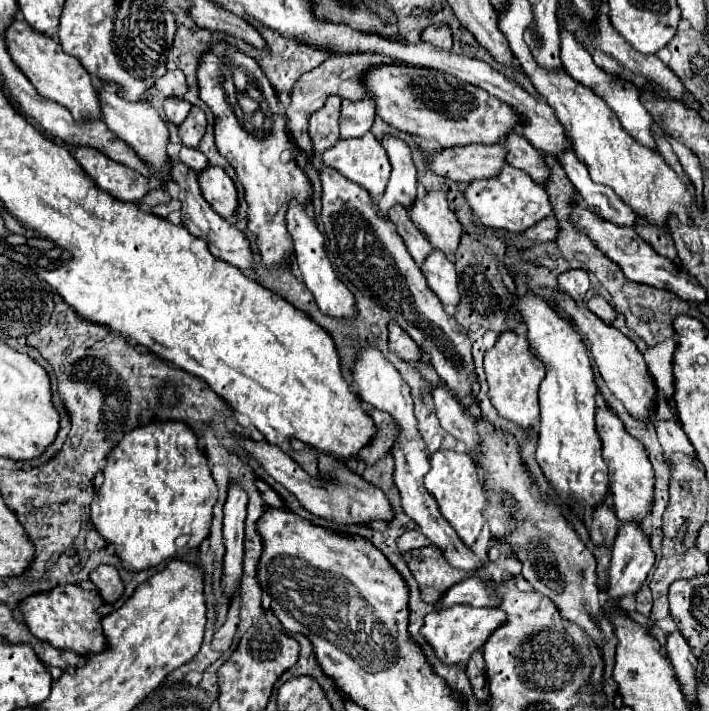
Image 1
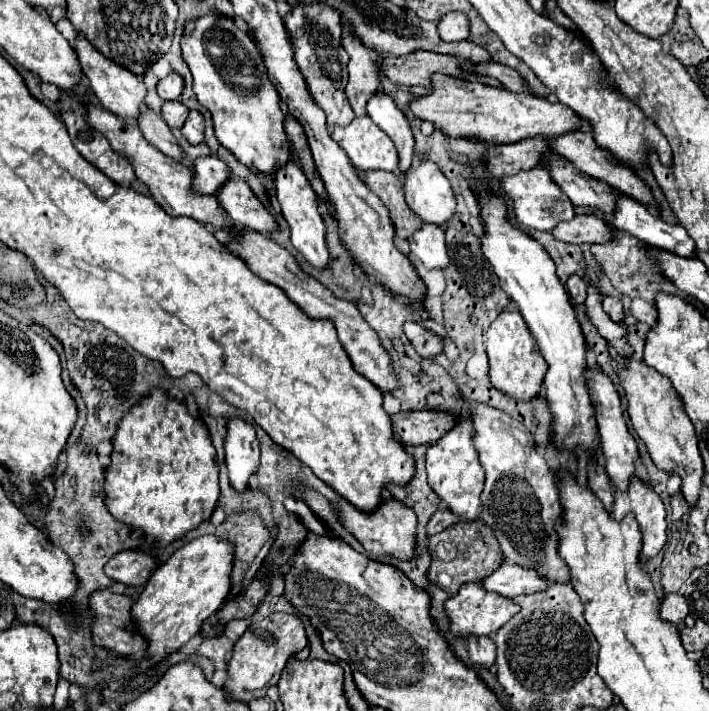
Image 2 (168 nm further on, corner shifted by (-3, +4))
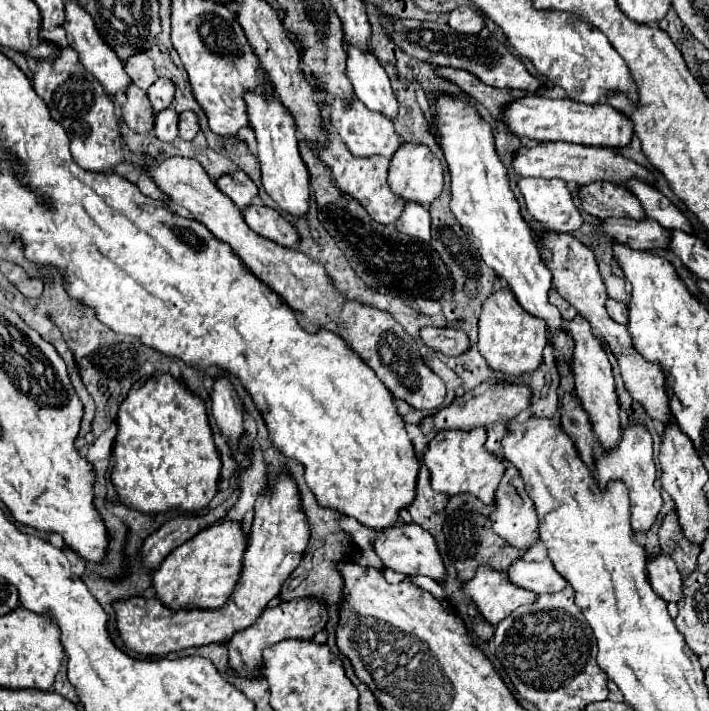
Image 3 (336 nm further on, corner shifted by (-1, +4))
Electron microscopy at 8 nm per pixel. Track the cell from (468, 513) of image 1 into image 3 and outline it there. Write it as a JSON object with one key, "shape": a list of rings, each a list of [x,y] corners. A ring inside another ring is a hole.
{"shape":[[[476,427],[470,431],[436,433],[428,443],[428,451],[424,453],[424,465],[430,471],[432,489],[448,497],[458,493],[470,493],[478,497],[484,505],[490,505],[490,501],[494,501],[494,489],[498,487],[498,477],[502,475],[502,469],[506,469],[506,463],[494,461],[494,457],[486,453],[484,443],[486,443],[484,427]]]}

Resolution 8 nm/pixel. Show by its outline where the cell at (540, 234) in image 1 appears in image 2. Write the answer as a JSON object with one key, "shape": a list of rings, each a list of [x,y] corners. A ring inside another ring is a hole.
{"shape":[[[576,215],[570,221],[564,221],[552,229],[552,235],[558,241],[572,245],[596,245],[612,241],[612,227],[608,227],[596,215]]]}

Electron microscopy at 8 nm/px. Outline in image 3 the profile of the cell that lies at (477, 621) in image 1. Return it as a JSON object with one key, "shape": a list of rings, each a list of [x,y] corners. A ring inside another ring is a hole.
{"shape":[[[482,565],[482,569],[476,571],[476,577],[464,583],[462,593],[490,625],[500,623],[516,607],[536,601],[534,593],[510,585],[506,573],[494,573],[488,565]]]}

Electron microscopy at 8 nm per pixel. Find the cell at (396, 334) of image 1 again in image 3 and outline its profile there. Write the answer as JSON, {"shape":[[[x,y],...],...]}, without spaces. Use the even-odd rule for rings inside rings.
{"shape":[[[422,327],[420,329],[420,339],[422,343],[432,349],[440,351],[444,355],[460,355],[470,347],[470,341],[464,331],[460,329],[438,329],[438,327]]]}

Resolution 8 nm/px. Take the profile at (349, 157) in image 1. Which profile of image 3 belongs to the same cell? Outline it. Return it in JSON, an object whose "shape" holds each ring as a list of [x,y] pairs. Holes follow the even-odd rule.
{"shape":[[[334,99],[330,103],[332,113],[330,113],[330,123],[332,127],[338,131],[340,139],[346,143],[348,151],[354,157],[372,157],[372,155],[382,155],[392,159],[392,155],[398,151],[400,147],[400,139],[394,131],[394,125],[388,117],[382,117],[380,113],[374,113],[370,109],[366,109],[366,105],[362,105],[362,101],[354,99],[354,103],[350,107],[344,105],[344,101]]]}

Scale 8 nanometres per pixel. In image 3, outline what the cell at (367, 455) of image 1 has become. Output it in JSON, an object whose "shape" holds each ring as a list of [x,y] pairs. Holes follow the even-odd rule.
{"shape":[[[490,379],[490,381],[482,383],[480,387],[472,389],[470,393],[464,393],[462,397],[456,397],[456,401],[450,403],[448,407],[442,407],[434,415],[420,421],[418,429],[424,435],[428,435],[428,433],[446,431],[446,429],[474,429],[474,427],[492,425],[494,421],[510,421],[514,415],[518,415],[520,411],[524,411],[528,407],[528,399],[530,399],[528,387],[502,385],[502,383],[494,383],[494,379]]]}

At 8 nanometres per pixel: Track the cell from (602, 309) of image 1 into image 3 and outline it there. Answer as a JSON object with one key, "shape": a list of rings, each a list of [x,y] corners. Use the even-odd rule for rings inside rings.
{"shape":[[[608,299],[608,301],[606,301],[606,311],[608,311],[608,315],[610,315],[614,321],[626,325],[626,321],[628,321],[628,309],[626,309],[624,303],[614,301],[614,299]]]}

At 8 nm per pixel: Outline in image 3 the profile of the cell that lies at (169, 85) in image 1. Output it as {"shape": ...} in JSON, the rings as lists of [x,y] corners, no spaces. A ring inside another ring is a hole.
{"shape":[[[156,79],[156,83],[148,89],[148,97],[150,97],[150,103],[152,103],[156,113],[172,105],[174,91],[176,91],[176,87],[174,87],[172,81],[168,81],[168,79]]]}

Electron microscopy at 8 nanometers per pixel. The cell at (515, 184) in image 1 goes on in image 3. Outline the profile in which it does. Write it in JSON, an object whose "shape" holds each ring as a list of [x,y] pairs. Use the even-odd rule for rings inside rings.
{"shape":[[[526,177],[518,181],[518,189],[526,199],[528,213],[546,231],[572,233],[582,225],[582,215],[562,179]]]}

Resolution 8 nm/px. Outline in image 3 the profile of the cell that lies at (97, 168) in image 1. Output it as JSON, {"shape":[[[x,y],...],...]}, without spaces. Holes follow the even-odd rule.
{"shape":[[[66,47],[60,51],[60,55],[54,61],[38,61],[38,73],[34,75],[34,89],[36,93],[44,99],[44,103],[50,109],[50,115],[54,121],[58,121],[68,137],[70,137],[70,151],[74,161],[88,171],[112,171],[116,165],[124,163],[124,151],[122,151],[122,143],[120,143],[120,127],[118,127],[118,119],[114,115],[114,103],[112,99],[106,95],[106,91],[102,89],[102,85],[98,85],[98,81],[94,81],[94,75],[88,73],[80,61],[78,55]]]}

